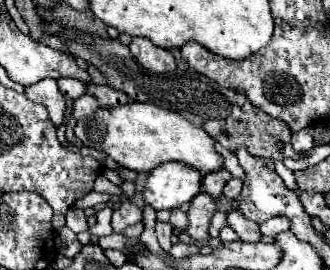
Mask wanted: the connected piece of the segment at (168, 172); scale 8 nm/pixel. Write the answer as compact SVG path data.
M165 162L149 172L149 178L143 188L143 200L155 210L173 210L189 202L201 190L201 174L195 168Z

